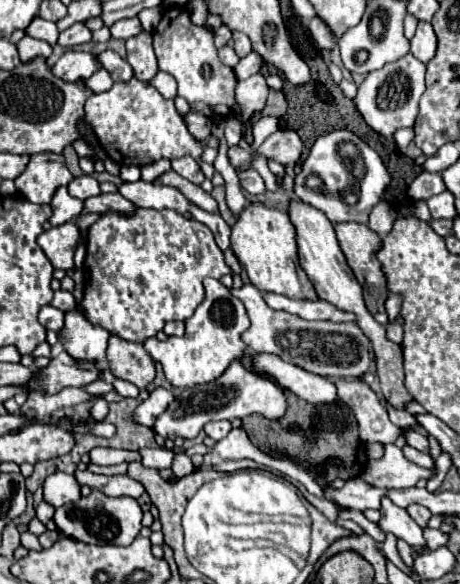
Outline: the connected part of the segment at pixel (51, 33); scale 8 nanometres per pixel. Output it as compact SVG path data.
M35 18L35 20L29 24L29 28L25 30L25 34L31 34L33 38L45 40L45 42L49 42L51 46L53 46L53 44L57 42L57 38L59 38L57 26L55 26L53 22L43 20L43 18Z

